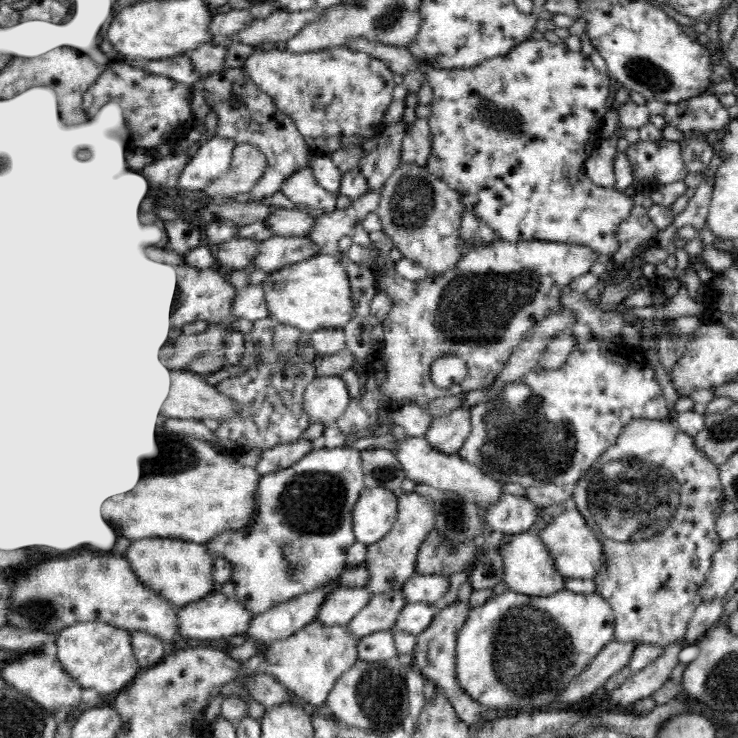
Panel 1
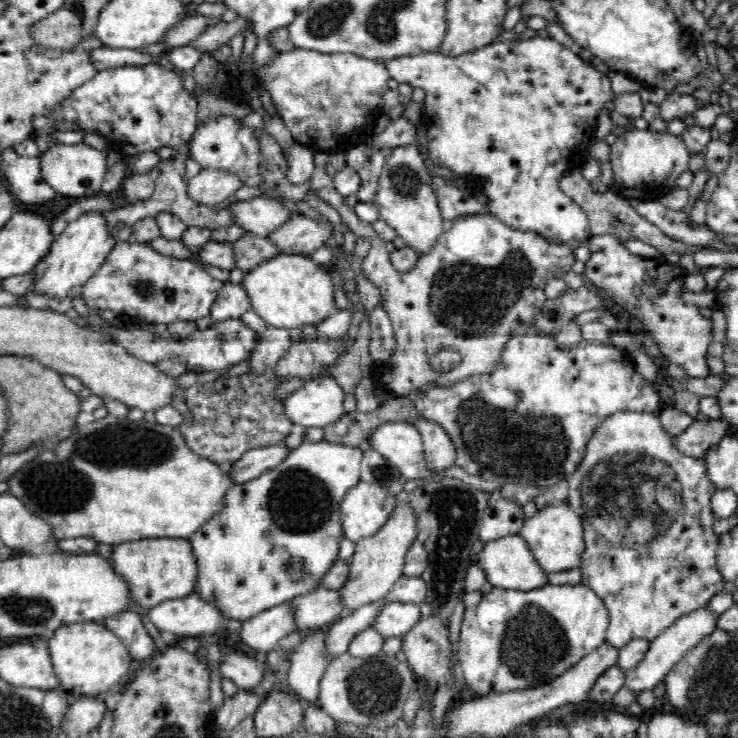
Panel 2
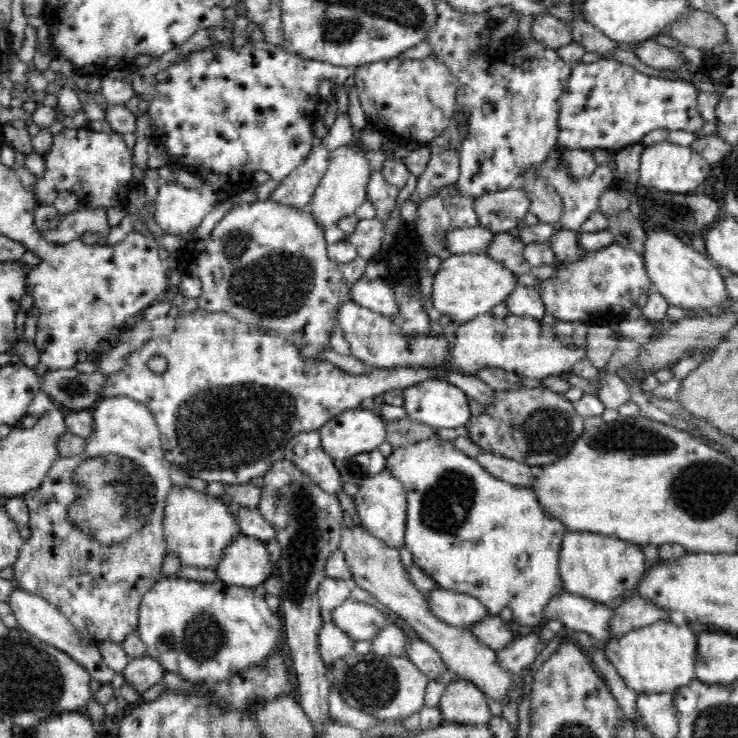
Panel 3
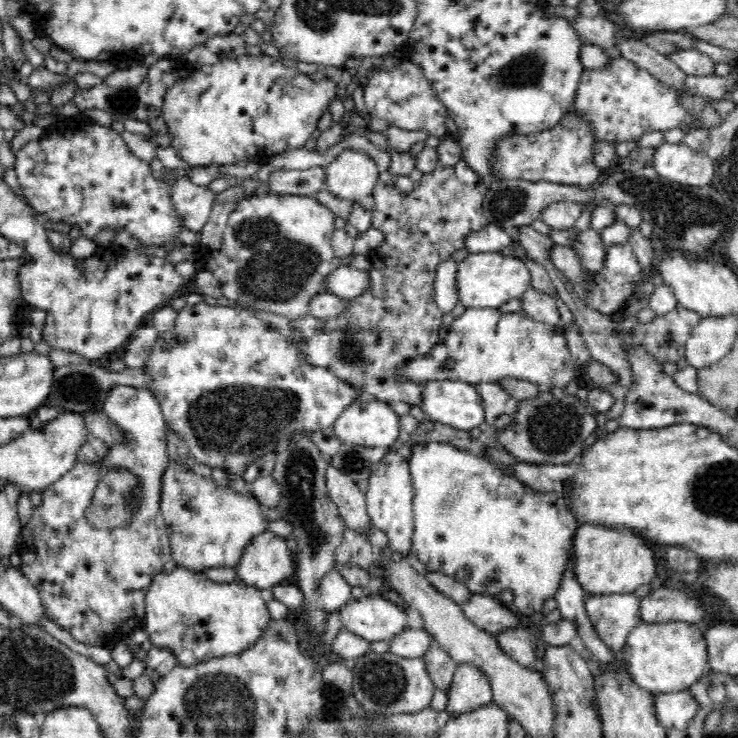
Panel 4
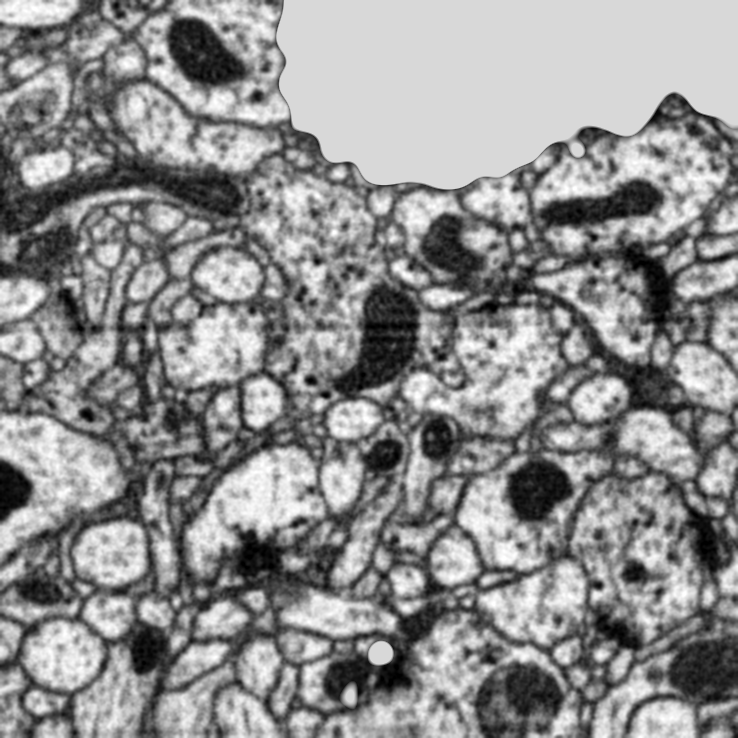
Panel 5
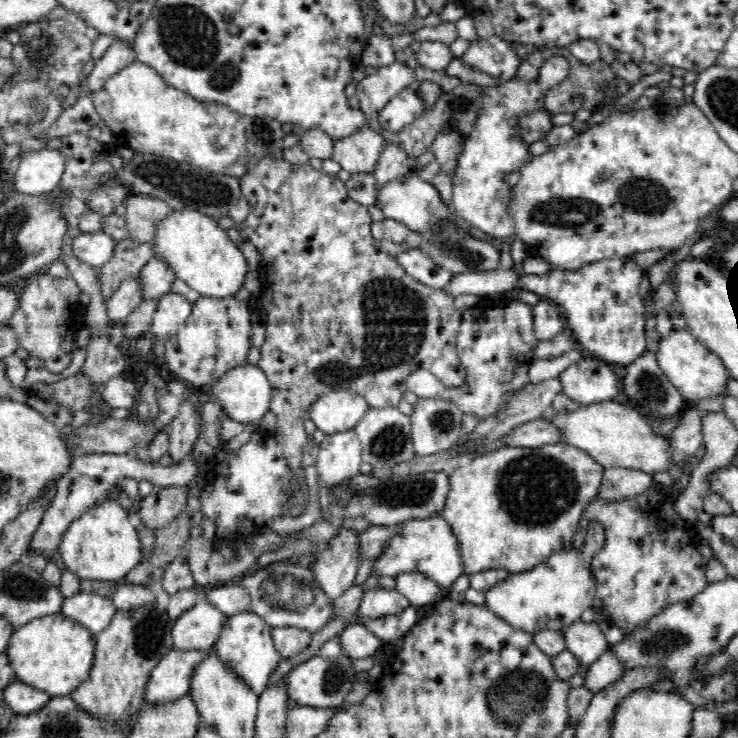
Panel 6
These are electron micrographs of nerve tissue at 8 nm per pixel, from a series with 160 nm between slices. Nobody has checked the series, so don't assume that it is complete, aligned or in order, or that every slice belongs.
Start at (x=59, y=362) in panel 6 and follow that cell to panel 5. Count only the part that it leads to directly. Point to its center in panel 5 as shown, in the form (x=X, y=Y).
(x=60, y=334)

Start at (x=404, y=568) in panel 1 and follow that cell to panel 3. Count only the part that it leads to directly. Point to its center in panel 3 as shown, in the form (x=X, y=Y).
(x=376, y=568)

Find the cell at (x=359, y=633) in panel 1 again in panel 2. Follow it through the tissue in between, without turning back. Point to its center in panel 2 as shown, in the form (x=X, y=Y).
(x=338, y=639)

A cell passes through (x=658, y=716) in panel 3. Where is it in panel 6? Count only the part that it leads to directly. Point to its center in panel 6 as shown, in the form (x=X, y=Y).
(x=22, y=699)

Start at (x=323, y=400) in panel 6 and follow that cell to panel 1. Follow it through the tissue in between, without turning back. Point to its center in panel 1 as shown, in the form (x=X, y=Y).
(x=421, y=463)

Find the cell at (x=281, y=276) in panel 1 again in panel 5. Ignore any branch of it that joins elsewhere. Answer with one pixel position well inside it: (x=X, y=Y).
(x=232, y=275)

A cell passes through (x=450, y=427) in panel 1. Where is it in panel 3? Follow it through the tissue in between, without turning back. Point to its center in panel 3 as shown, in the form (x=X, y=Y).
(x=305, y=450)

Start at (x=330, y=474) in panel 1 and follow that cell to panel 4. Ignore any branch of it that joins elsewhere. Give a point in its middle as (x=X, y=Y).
(x=484, y=529)

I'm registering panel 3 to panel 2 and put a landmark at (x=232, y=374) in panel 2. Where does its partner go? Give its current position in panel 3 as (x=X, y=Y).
(x=505, y=374)

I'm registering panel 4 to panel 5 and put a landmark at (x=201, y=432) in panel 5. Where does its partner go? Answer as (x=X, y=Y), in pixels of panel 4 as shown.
(x=536, y=432)

